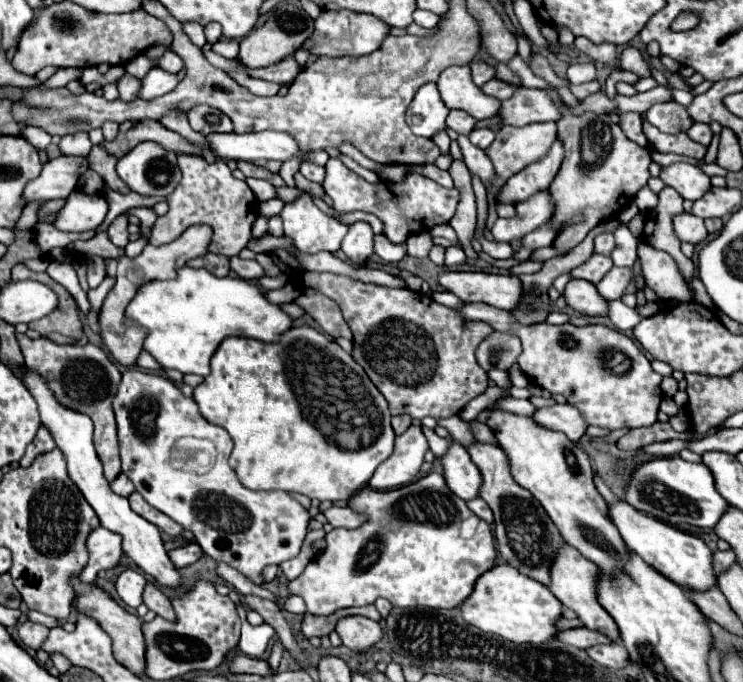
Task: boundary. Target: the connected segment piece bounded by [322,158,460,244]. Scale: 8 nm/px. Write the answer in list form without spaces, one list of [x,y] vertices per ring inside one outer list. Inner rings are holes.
[[[330,158],[326,162],[326,178],[324,178],[324,190],[332,198],[334,208],[338,212],[352,212],[352,210],[364,210],[376,214],[384,222],[384,234],[388,240],[400,244],[406,242],[408,234],[430,230],[438,222],[448,222],[458,206],[460,190],[458,188],[444,188],[438,182],[422,176],[422,174],[408,174],[399,183],[381,181],[378,184],[366,182],[362,176],[346,168],[338,158]]]

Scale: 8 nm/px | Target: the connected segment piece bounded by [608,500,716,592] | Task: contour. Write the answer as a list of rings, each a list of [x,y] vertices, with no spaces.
[[[624,500],[618,504],[610,504],[608,514],[610,514],[612,522],[618,526],[628,548],[634,554],[638,554],[646,564],[654,566],[662,576],[666,576],[668,580],[672,580],[674,584],[678,584],[684,590],[690,588],[690,592],[706,592],[716,586],[712,550],[704,544],[704,540],[700,540],[692,534],[680,532],[678,528],[674,528],[666,522],[654,520],[654,518],[638,512],[636,508],[632,508]]]

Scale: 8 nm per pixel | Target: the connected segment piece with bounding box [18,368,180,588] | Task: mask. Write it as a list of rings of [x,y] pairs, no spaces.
[[[22,368],[22,370],[18,370],[18,376],[24,382],[24,386],[28,388],[28,392],[34,396],[34,400],[38,402],[42,424],[50,430],[56,446],[64,452],[64,456],[68,460],[68,474],[70,474],[72,482],[80,488],[80,492],[84,494],[86,502],[98,514],[100,524],[122,536],[122,550],[134,560],[136,566],[140,566],[146,574],[150,574],[158,584],[176,588],[180,584],[180,576],[178,576],[176,566],[170,562],[170,558],[168,558],[168,554],[162,546],[160,530],[154,524],[150,524],[148,520],[144,520],[142,516],[138,516],[130,508],[128,498],[114,494],[110,484],[104,480],[102,462],[96,456],[96,450],[94,450],[94,444],[92,444],[92,420],[90,420],[90,416],[84,416],[82,412],[60,404],[56,400],[54,392],[50,390],[46,378],[38,376],[38,372],[34,372],[30,368]]]

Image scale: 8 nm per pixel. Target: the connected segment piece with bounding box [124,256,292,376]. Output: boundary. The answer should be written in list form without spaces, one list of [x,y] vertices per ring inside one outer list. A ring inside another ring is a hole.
[[[240,256],[230,258],[230,268],[240,278],[218,278],[210,274],[204,268],[178,268],[178,276],[174,280],[152,280],[142,284],[136,290],[136,296],[126,306],[126,320],[132,324],[142,326],[148,334],[144,338],[144,350],[154,356],[154,360],[164,370],[178,370],[182,374],[198,374],[208,376],[210,374],[210,356],[218,348],[220,340],[226,336],[244,336],[244,338],[256,338],[262,342],[274,342],[286,328],[292,326],[292,318],[280,310],[280,306],[270,304],[264,298],[264,290],[252,282],[252,278],[264,276],[264,270],[256,260],[242,260]]]

